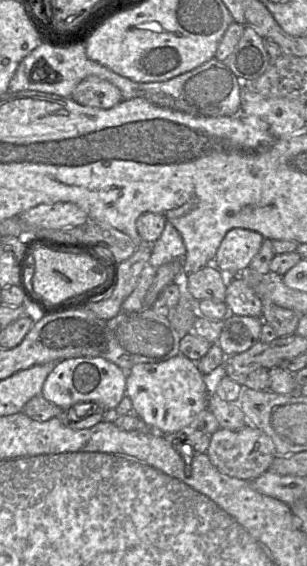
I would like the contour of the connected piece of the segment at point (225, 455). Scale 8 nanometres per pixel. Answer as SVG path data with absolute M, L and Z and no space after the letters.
M250 423L236 430L219 428L211 435L206 454L220 472L230 477L248 481L252 481L265 473L277 456L271 438Z

